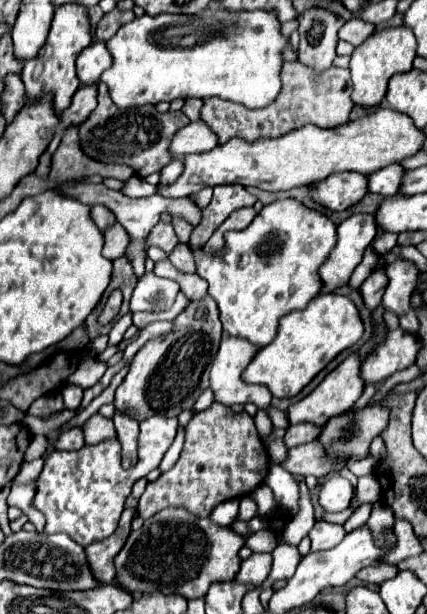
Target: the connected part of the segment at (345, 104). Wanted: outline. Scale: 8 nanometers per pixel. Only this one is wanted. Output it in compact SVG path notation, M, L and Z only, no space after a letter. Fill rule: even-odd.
M287 62L281 68L281 80L283 88L275 98L275 104L269 104L269 108L249 110L243 104L205 98L199 118L219 136L219 144L225 144L235 136L249 142L257 138L277 138L305 124L315 124L319 128L337 128L349 120L349 112L353 108L349 70L331 66L327 72L323 72L323 76L311 76L311 68L307 68L305 64Z

